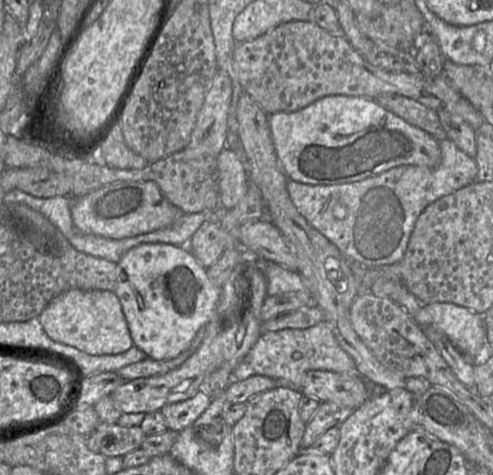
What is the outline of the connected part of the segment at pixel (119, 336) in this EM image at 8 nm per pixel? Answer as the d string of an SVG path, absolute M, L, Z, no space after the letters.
M67 290L46 306L38 320L53 341L90 355L120 354L134 346L121 303L114 292Z

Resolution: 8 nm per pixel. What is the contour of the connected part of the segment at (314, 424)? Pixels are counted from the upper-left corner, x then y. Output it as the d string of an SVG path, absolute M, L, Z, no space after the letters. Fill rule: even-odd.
M320 402L313 417L306 423L305 432L297 455L311 446L321 435L331 428L338 428L353 412L353 409L334 402Z

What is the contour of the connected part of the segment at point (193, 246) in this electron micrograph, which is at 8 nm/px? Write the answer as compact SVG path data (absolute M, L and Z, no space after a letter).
M204 222L190 240L190 251L206 269L213 265L225 250L226 233L217 222Z

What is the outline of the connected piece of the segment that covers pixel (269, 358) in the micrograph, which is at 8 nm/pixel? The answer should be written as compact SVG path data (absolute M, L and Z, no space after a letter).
M326 320L306 329L287 328L262 333L246 356L233 368L231 382L260 375L272 378L282 386L300 391L304 375L310 370L358 375L353 359L340 346L331 325Z

